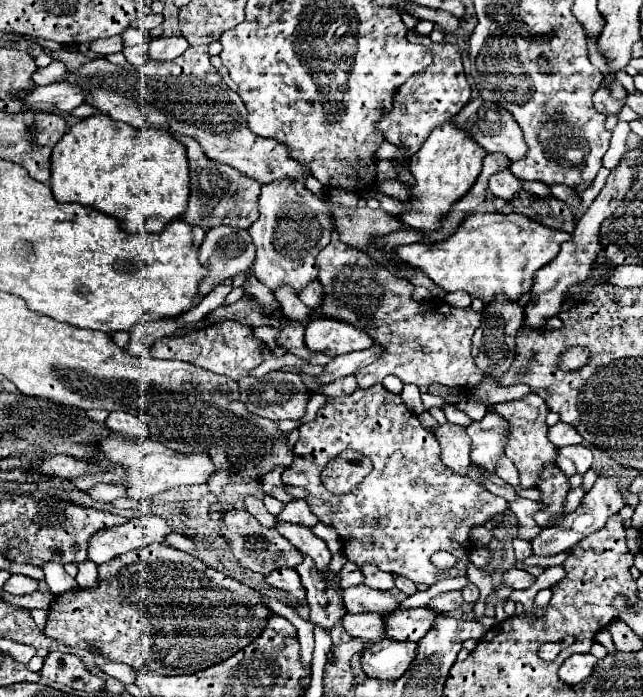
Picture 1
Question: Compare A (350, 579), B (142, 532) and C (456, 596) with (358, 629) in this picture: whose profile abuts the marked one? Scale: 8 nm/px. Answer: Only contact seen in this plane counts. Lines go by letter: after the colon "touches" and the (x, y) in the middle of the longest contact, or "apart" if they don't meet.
A: apart
B: apart
C: apart

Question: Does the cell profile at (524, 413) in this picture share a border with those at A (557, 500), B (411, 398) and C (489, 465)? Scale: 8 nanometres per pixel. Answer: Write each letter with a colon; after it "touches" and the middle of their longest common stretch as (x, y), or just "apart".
A: touches (542, 472)
B: apart
C: touches (508, 425)

